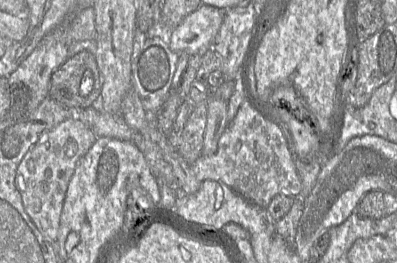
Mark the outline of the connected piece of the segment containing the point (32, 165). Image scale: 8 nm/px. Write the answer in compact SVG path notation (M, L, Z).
M66 119L44 131L17 167L16 186L22 196L25 211L49 241L57 241L60 217L75 168L97 138L81 121Z

